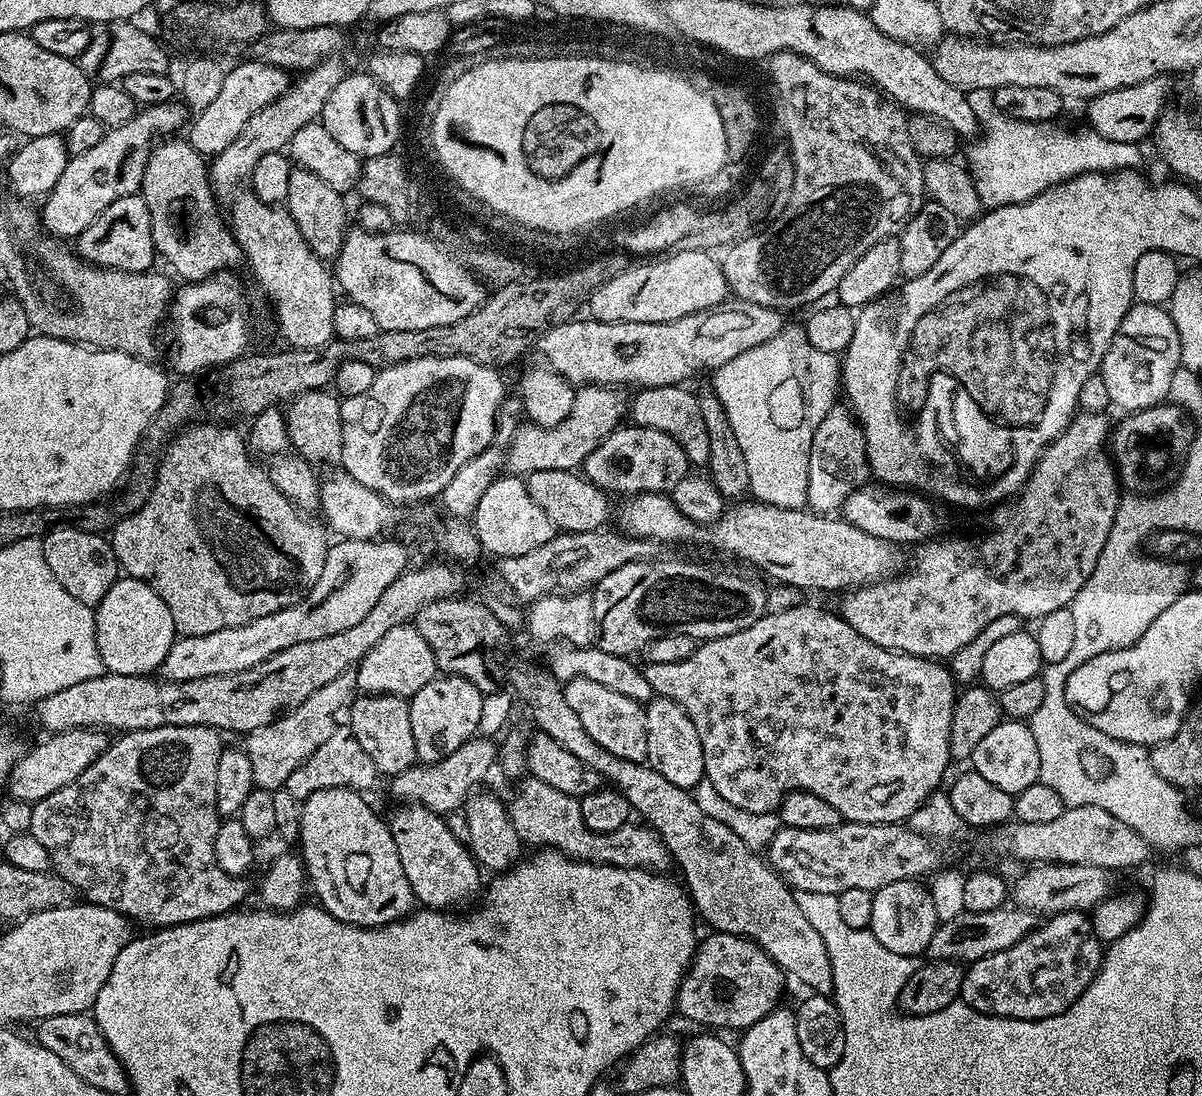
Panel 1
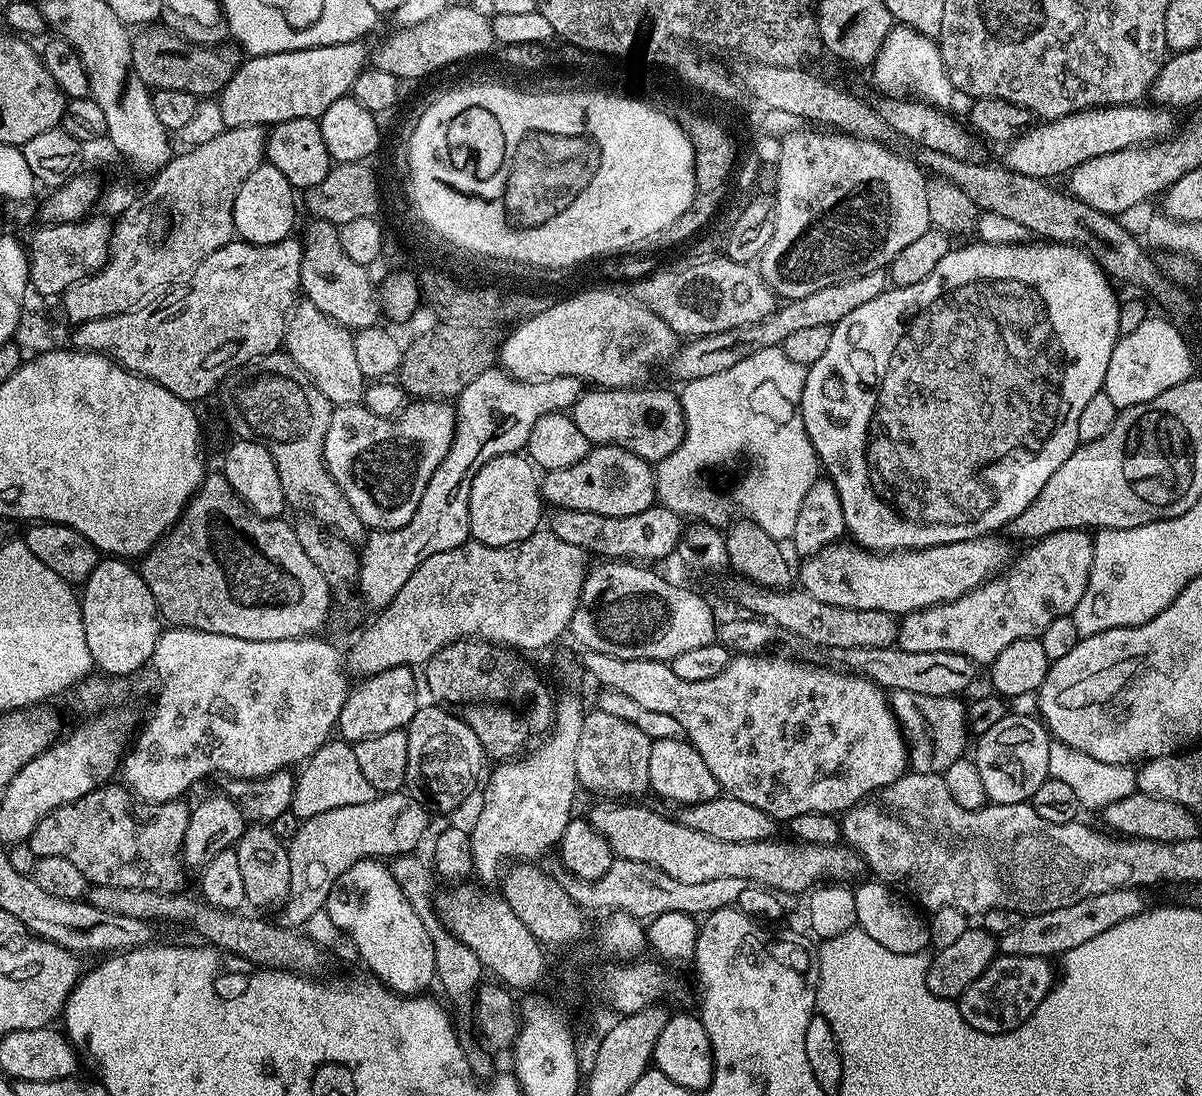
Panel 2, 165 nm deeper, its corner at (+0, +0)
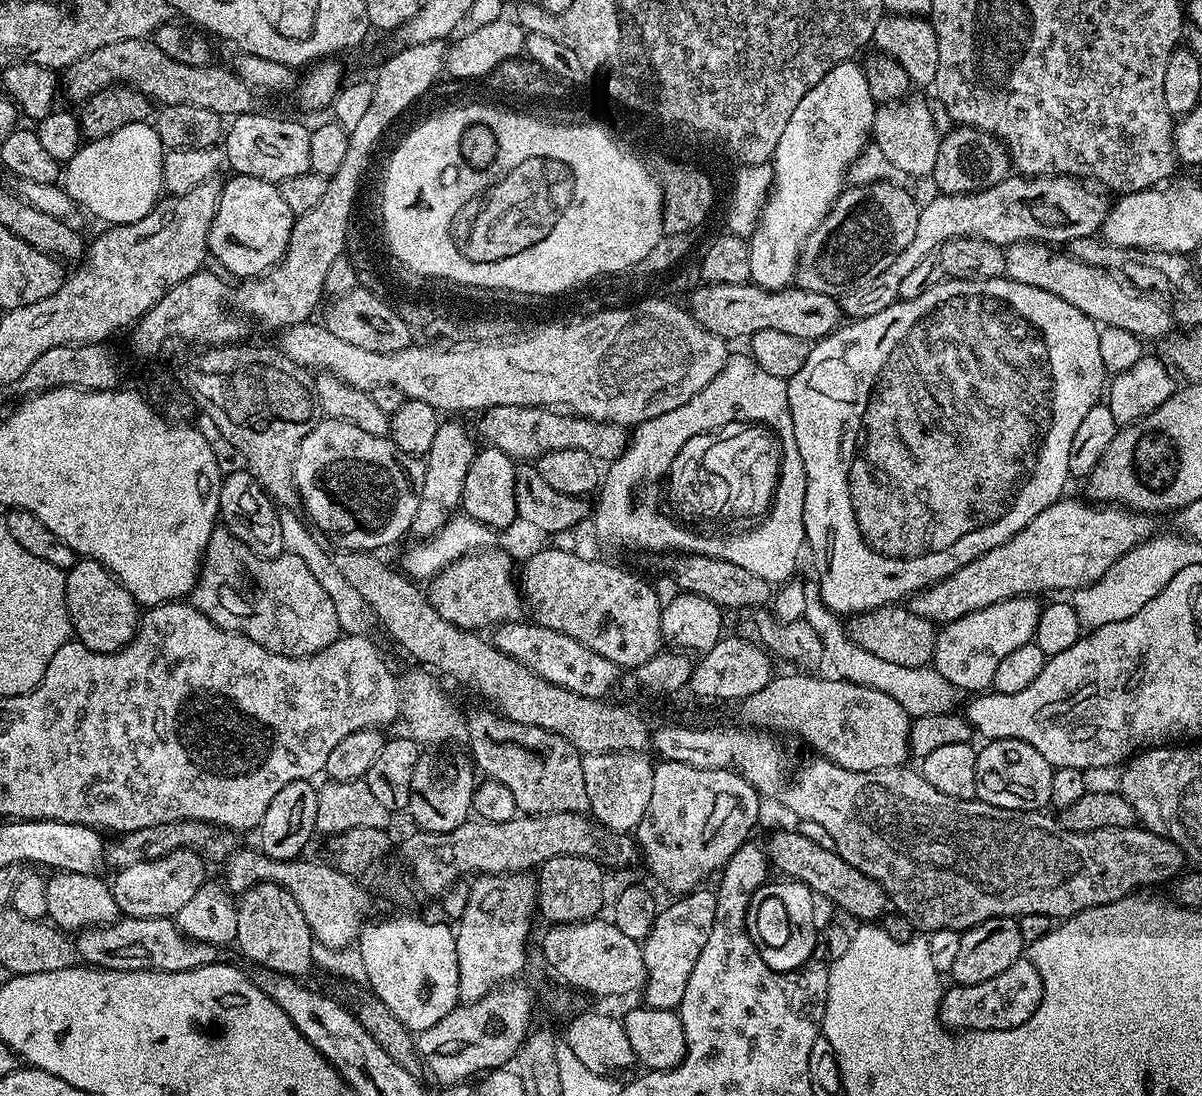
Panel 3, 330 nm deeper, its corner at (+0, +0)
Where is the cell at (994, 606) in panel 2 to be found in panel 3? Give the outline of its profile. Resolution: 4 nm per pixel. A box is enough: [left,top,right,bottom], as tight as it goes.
[932,596,1042,694]

